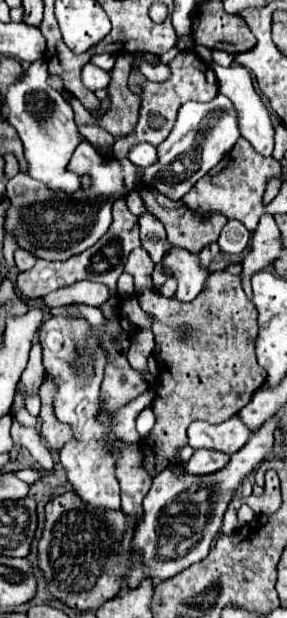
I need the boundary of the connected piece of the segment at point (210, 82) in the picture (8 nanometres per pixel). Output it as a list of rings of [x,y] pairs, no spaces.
[[[194,50],[180,51],[174,60],[168,64],[170,66],[170,78],[164,82],[148,82],[144,80],[140,84],[142,92],[140,92],[140,118],[136,128],[124,136],[118,138],[113,144],[113,156],[115,158],[127,158],[130,146],[140,144],[140,142],[150,142],[152,146],[158,146],[160,142],[164,142],[164,138],[168,138],[174,122],[176,122],[176,114],[180,110],[180,106],[188,100],[212,100],[218,94],[218,82],[216,82],[216,74],[214,70],[202,62],[194,53]]]

